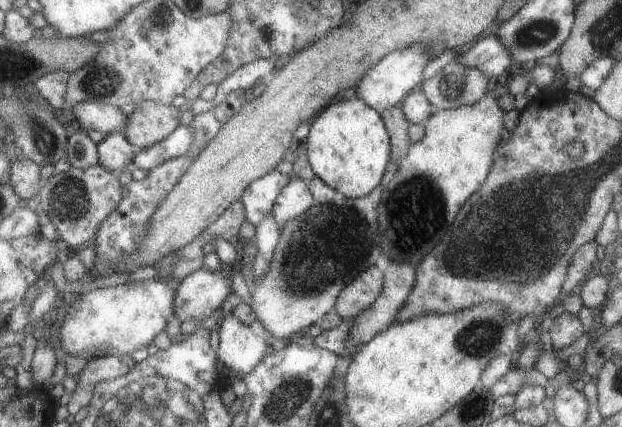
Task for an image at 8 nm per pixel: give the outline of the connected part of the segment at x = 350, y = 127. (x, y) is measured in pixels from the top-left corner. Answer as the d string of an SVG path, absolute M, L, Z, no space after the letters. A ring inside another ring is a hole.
M353 97L350 99L343 99L340 101L334 101L331 105L319 113L314 119L311 120L310 131L304 140L307 144L307 158L309 161L309 166L311 166L313 172L315 173L315 178L308 181L308 191L310 195L314 198L315 205L329 204L336 201L335 198L341 198L337 196L337 192L341 192L343 196L349 198L359 198L364 197L366 194L369 194L376 186L380 185L381 178L385 171L391 167L390 160L390 136L385 128L383 119L381 118L380 112L367 106L361 97Z

